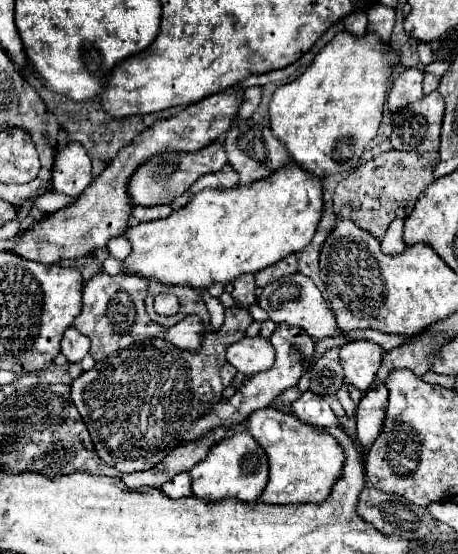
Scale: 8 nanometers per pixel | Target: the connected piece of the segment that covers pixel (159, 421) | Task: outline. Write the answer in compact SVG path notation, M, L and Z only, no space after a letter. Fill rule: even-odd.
M149 283L149 295L145 299L147 313L157 323L177 323L179 317L187 317L187 311L197 311L205 323L203 347L195 353L183 353L171 343L149 341L153 349L133 351L123 349L109 355L109 359L95 363L91 371L83 371L71 385L71 399L81 413L91 439L101 459L119 469L121 473L135 473L153 469L163 457L173 451L179 437L191 429L191 425L203 417L219 399L225 387L235 377L235 367L225 359L225 351L231 343L245 337L245 329L253 321L251 313L241 307L231 307L225 313L225 321L219 331L211 331L209 311L203 295L191 287L167 287L161 283ZM159 293L173 293L179 297L181 309L171 317L157 315L153 299Z

